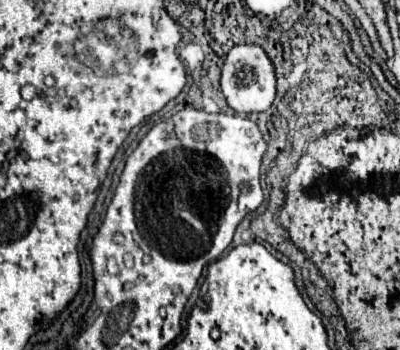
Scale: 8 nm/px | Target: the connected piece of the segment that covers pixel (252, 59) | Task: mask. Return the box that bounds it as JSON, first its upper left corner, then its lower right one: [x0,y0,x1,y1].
[220,45,276,113]

